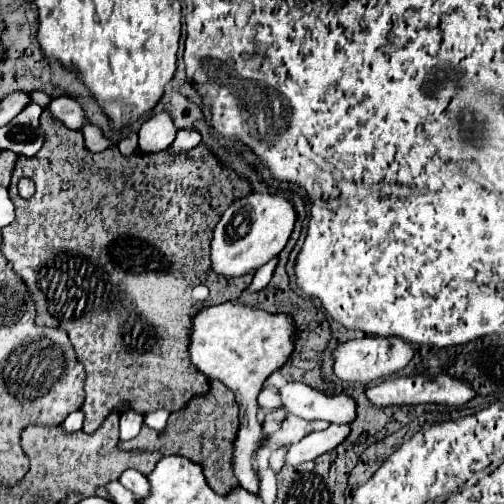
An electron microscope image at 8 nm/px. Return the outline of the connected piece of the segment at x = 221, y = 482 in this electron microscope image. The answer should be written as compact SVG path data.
M218 380L210 382L210 392L204 396L194 396L180 412L172 412L168 418L168 426L162 434L156 434L152 428L144 426L142 432L128 442L120 440L120 448L124 450L148 450L160 454L178 454L192 462L202 464L204 476L208 484L220 492L230 492L238 482L232 474L232 442L238 430L238 404L234 402L234 394L220 384Z

